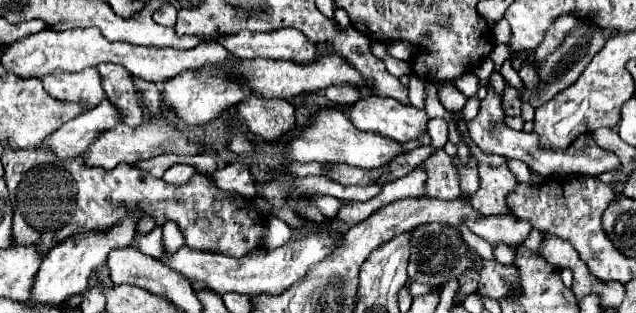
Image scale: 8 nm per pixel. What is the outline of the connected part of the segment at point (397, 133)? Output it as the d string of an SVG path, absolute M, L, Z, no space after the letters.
M366 96L360 98L358 104L346 110L354 126L366 132L382 132L394 140L410 142L418 140L420 134L426 132L428 116L424 110L418 110L410 104L400 104L394 98Z

